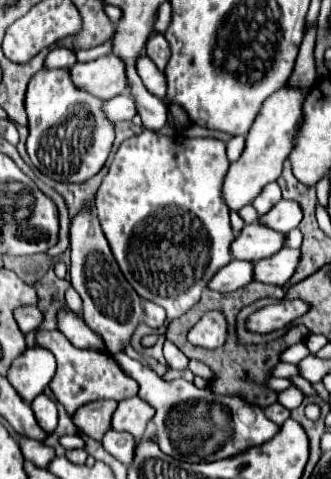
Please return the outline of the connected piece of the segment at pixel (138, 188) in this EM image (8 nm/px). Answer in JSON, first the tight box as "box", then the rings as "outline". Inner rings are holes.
{"box":[95,129,235,321],"outline":[[[143,129],[141,135],[123,141],[115,159],[95,195],[97,217],[111,245],[125,279],[147,301],[167,311],[167,321],[187,313],[207,287],[207,281],[231,261],[229,245],[235,239],[229,223],[229,207],[223,201],[223,179],[229,161],[225,143],[217,139],[183,139],[167,137],[157,131]]]}

